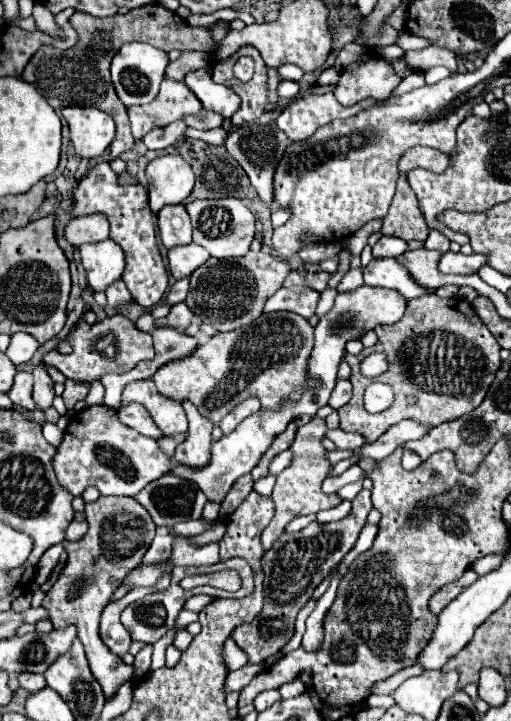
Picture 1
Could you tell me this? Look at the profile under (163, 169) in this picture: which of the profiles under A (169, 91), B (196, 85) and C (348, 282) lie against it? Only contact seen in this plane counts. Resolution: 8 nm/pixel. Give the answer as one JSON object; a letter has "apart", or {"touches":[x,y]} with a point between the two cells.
{"A":"apart","B":"apart","C":"apart"}

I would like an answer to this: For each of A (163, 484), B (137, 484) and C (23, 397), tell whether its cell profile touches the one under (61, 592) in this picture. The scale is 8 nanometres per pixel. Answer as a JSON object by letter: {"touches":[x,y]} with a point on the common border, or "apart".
{"A":{"touches":[147,511]},"B":{"touches":[117,495]},"C":"apart"}

